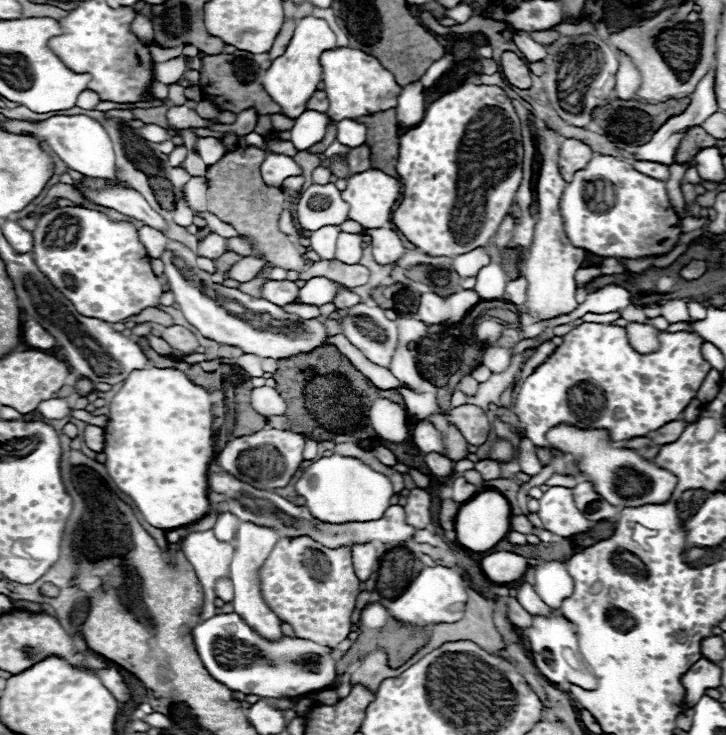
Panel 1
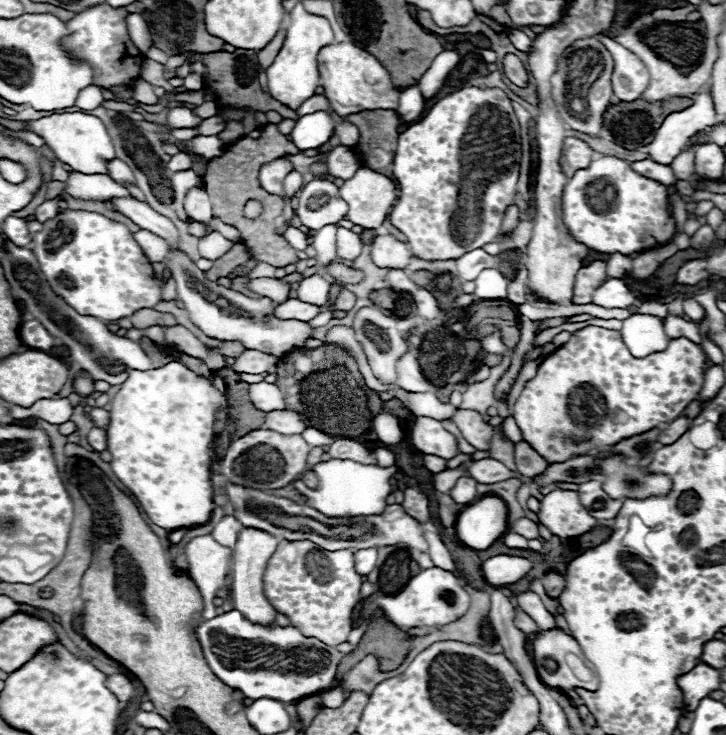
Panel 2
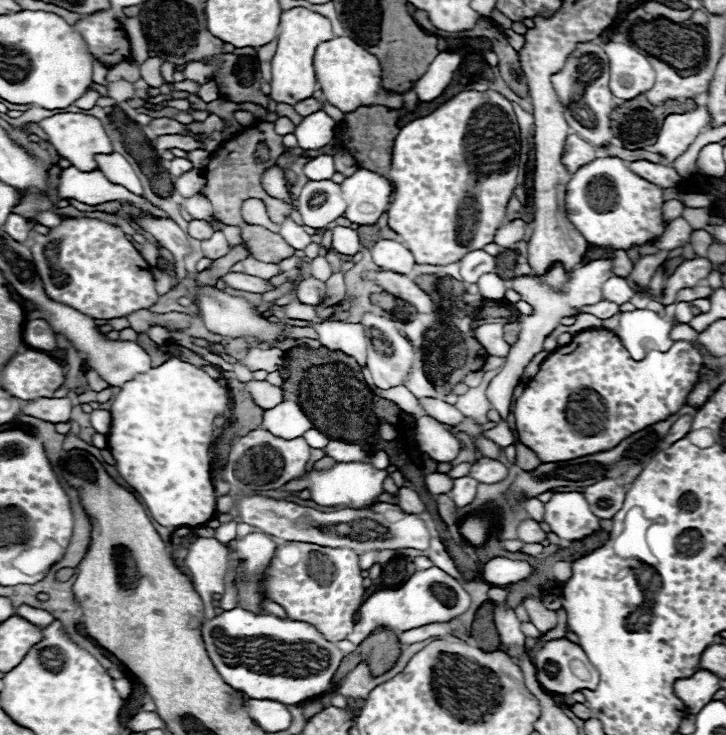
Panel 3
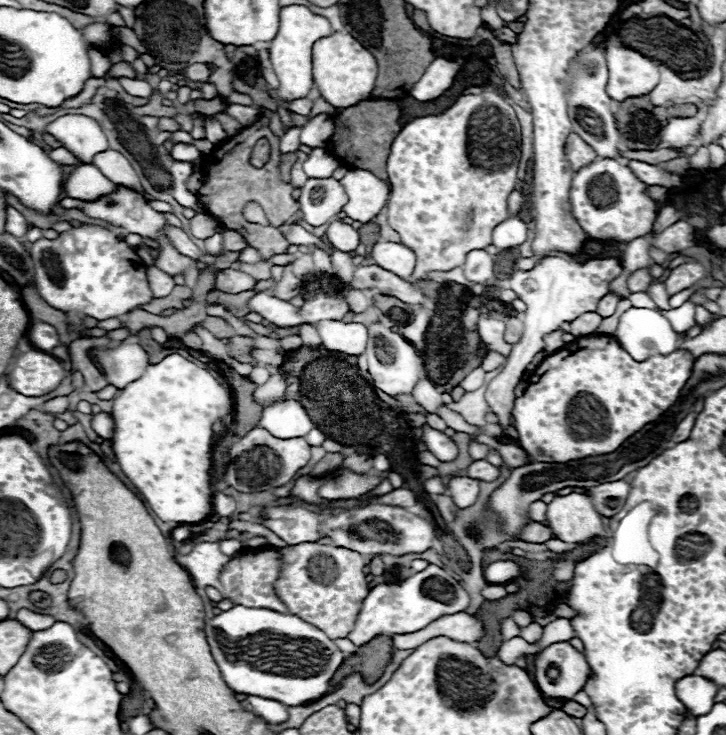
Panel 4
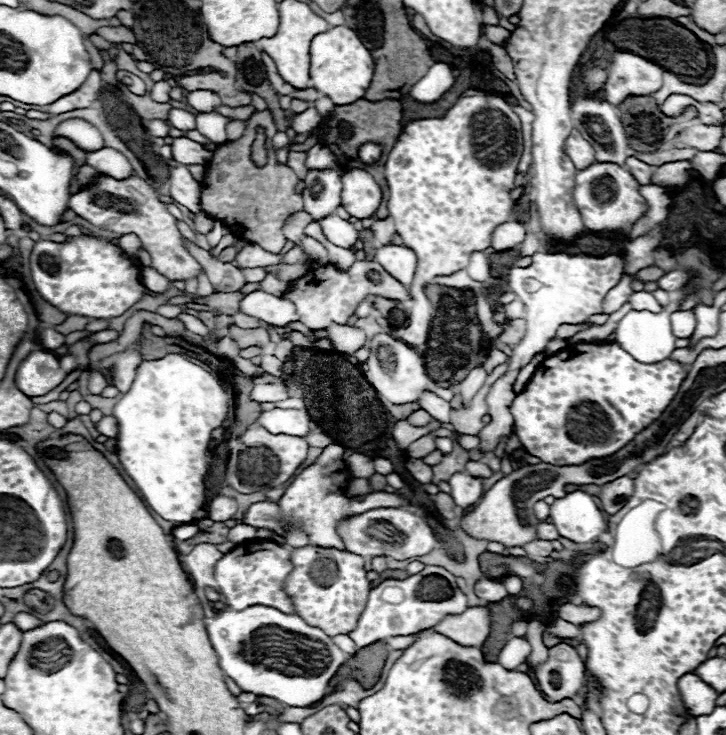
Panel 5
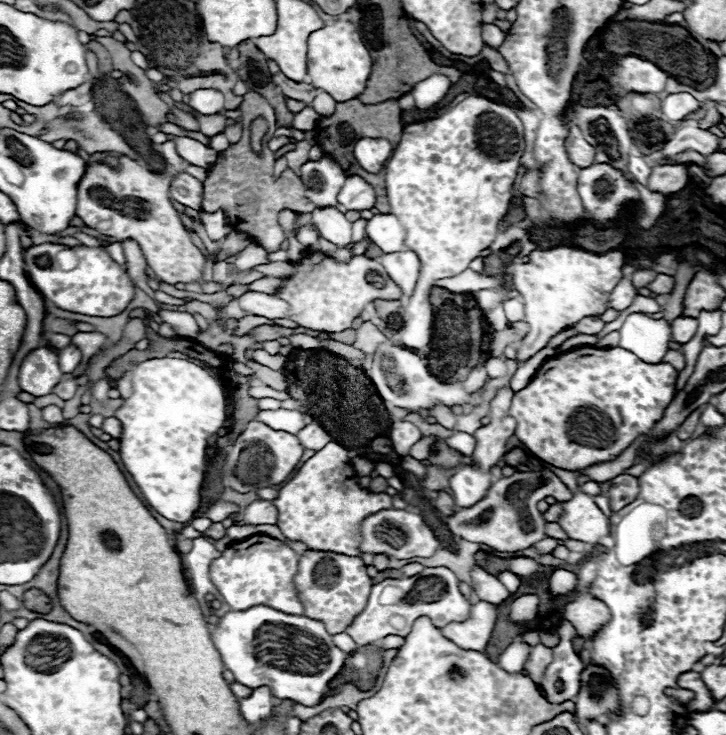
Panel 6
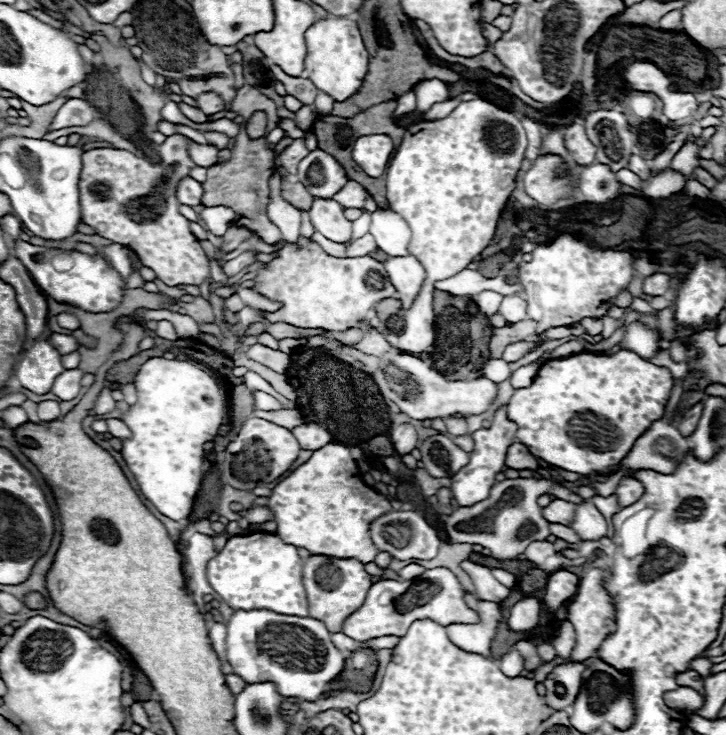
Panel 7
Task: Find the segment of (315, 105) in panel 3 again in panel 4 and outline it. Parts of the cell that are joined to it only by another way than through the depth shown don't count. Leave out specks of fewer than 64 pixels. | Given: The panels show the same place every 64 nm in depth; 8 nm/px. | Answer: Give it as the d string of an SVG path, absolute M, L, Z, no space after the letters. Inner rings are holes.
M300 98L300 100L294 100L288 104L288 110L296 112L296 114L302 114L302 116L308 116L310 110L312 110L312 100L310 98Z

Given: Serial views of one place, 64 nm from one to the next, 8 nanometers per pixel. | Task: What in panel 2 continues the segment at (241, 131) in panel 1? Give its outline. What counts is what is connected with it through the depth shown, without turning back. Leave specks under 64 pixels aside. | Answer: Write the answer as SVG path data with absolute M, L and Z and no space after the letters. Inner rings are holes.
M208 118L208 120L202 120L202 124L196 128L200 134L206 134L206 136L210 136L210 134L220 134L222 130L224 130L224 122L220 120L220 118Z

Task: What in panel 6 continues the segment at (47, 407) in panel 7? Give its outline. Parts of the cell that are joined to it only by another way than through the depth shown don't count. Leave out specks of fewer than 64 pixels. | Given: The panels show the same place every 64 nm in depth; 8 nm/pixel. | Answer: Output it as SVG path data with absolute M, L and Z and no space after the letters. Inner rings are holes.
M48 406L48 408L44 408L44 410L42 410L42 418L44 418L46 422L50 422L52 426L64 422L64 418L62 418L62 410L56 408L56 406Z

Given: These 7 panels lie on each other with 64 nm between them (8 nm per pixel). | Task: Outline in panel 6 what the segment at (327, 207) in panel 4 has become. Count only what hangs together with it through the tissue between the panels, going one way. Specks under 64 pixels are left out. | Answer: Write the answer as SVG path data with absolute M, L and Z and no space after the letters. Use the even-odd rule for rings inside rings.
M326 156L320 162L306 162L300 178L306 188L306 198L316 208L326 208L338 204L336 196L344 186L346 172L330 156Z

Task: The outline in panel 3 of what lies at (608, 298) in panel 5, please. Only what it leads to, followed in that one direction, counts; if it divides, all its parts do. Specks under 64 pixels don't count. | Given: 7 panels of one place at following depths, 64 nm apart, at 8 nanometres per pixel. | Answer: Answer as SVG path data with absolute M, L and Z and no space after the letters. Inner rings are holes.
M598 302L598 304L592 304L592 306L586 306L586 308L582 308L582 310L578 310L576 314L594 314L596 318L600 318L600 320L606 320L606 318L612 318L614 314L618 314L620 310L618 310L618 306L614 304L614 302Z

